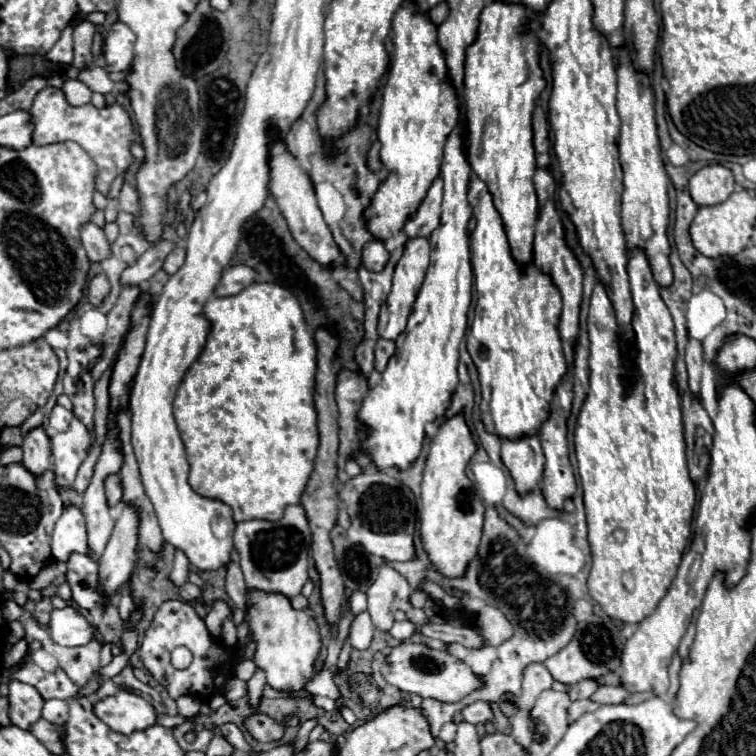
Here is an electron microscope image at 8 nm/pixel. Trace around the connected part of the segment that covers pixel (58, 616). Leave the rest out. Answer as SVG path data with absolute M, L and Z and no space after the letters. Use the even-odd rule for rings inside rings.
M73 606L51 612L49 634L61 646L83 646L95 638L97 628Z

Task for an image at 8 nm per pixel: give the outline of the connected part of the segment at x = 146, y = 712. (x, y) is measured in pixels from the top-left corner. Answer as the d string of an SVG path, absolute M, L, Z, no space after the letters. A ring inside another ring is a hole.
M119 690L115 696L99 700L93 712L115 732L131 734L157 724L157 712L151 702L129 690Z

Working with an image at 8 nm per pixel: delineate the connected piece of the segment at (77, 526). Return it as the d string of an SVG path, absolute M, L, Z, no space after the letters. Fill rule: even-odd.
M75 506L65 508L63 516L53 528L51 538L51 552L59 562L67 562L67 556L71 556L71 552L87 554L87 526L81 510Z

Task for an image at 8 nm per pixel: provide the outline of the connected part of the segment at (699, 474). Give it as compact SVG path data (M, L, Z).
M683 394L683 424L687 442L687 462L689 474L695 484L707 478L707 468L711 462L711 440L713 428L701 402L689 394Z

